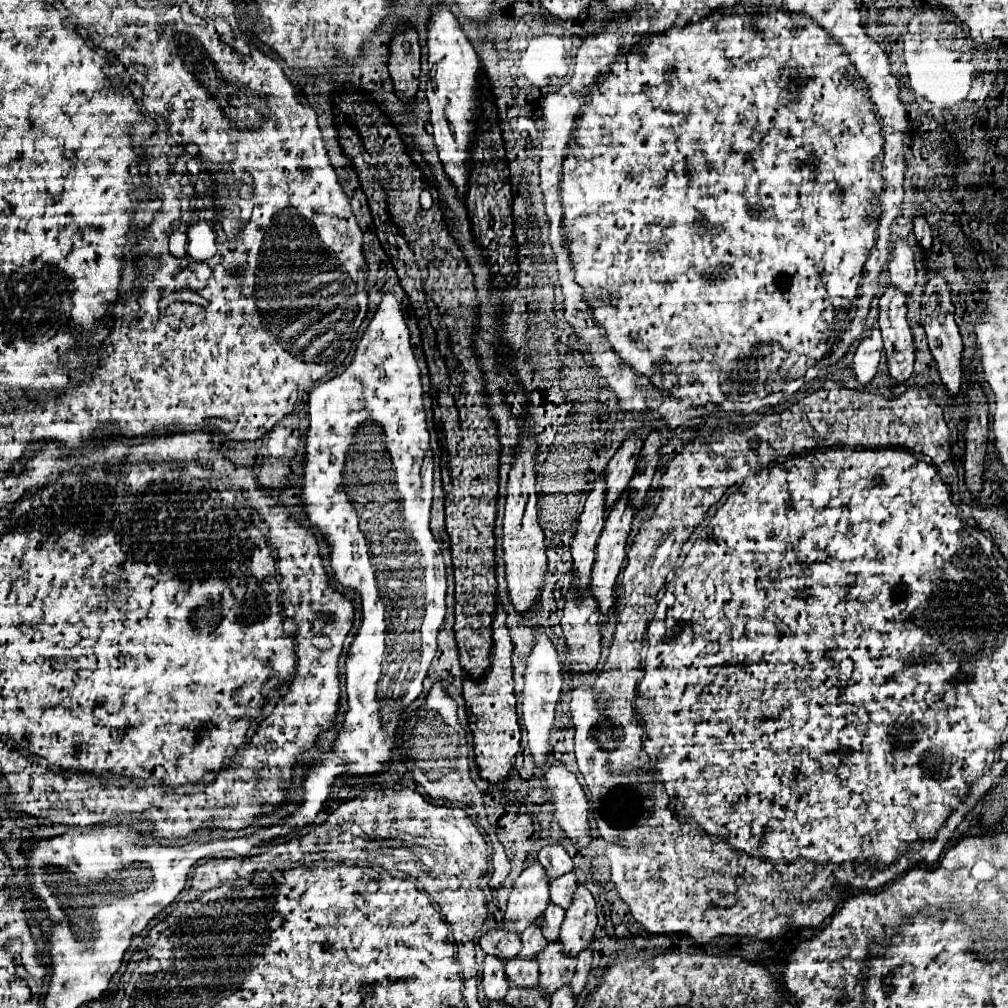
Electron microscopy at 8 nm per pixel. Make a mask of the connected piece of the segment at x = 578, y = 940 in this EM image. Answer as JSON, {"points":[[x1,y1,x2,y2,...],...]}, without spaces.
{"points":[[582,884,576,886,576,894,572,896,572,906,566,910,566,918,560,928,560,940,564,944,564,952,576,956,580,950,592,944,596,928,596,902,590,890]]}

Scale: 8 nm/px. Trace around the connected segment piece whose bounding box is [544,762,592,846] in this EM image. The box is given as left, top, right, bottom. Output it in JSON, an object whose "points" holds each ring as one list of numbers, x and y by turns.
{"points":[[556,762,546,768,544,782,552,796,556,822,574,844,586,846,592,840,588,828,588,800,576,776,564,764]]}

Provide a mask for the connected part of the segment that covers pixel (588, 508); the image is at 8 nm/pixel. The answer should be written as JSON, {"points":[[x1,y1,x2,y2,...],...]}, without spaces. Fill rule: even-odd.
{"points":[[600,474,594,482,592,492,588,494,584,512,578,522,576,536,570,544,574,570,578,572,578,578,574,580,574,584,578,584,580,592,588,588,590,570,592,570,592,562,596,554,596,542,600,538,606,518,608,518,608,510,604,510,604,474]]}

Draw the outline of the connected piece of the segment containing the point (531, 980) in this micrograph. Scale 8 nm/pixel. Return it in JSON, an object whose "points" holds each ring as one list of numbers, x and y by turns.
{"points":[[508,958,504,962,504,970,508,974,508,984,510,986,536,986,538,984,538,962,534,958,524,960,524,958]]}

